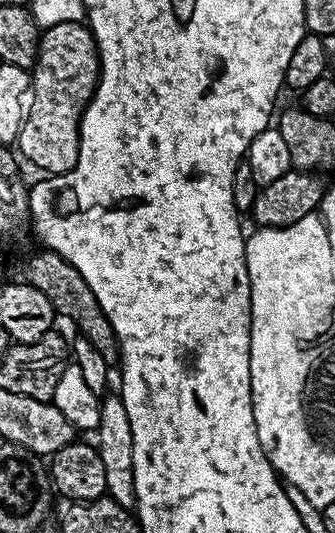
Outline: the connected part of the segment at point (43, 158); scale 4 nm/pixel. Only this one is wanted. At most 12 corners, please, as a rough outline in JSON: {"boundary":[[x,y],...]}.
{"boundary":[[89,24],[42,29],[16,149],[46,175],[78,162],[98,86]]}

